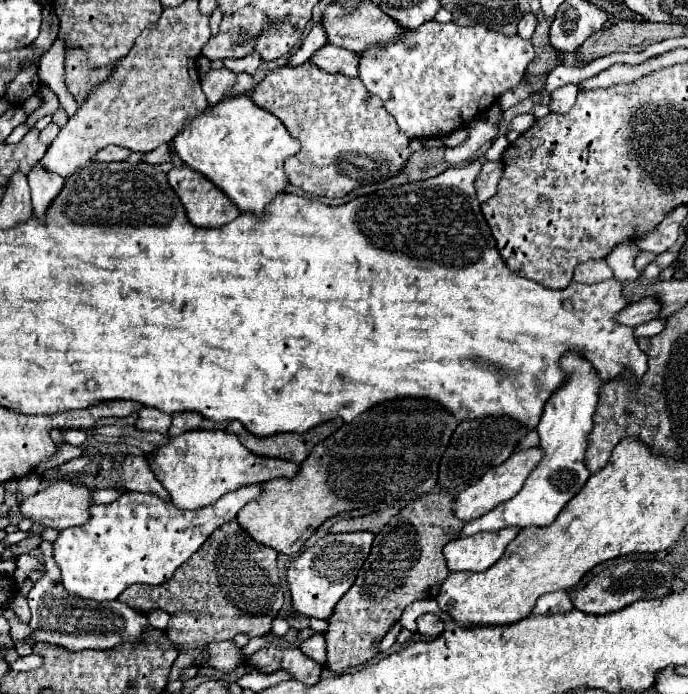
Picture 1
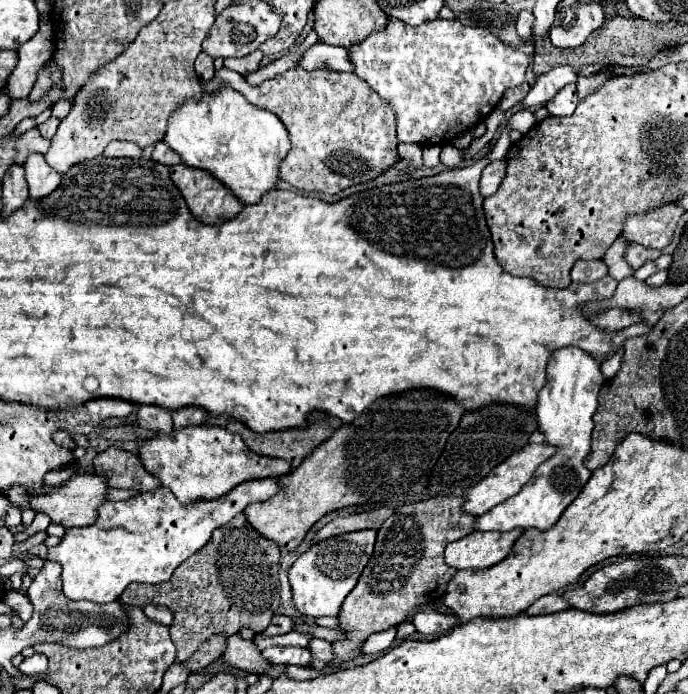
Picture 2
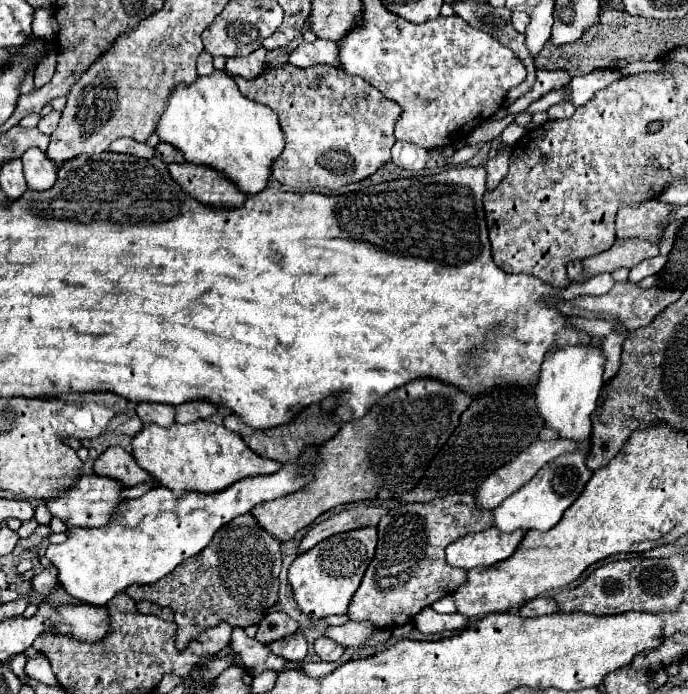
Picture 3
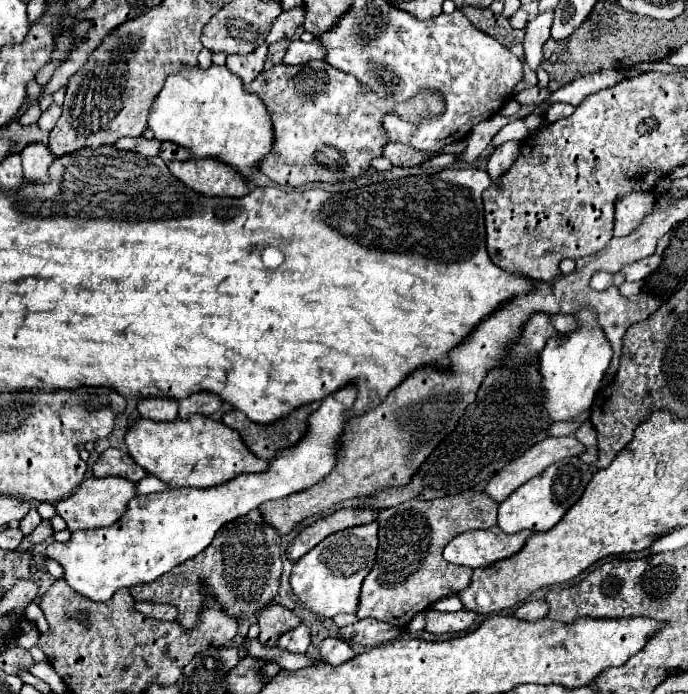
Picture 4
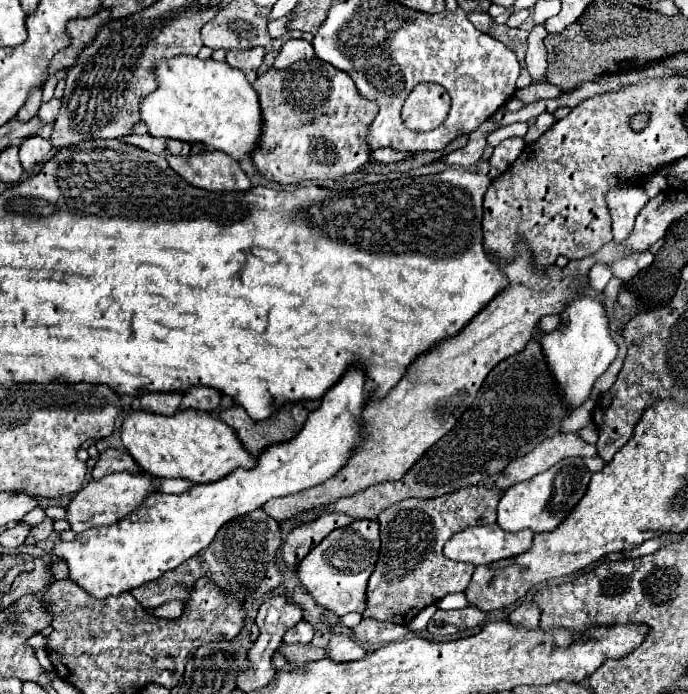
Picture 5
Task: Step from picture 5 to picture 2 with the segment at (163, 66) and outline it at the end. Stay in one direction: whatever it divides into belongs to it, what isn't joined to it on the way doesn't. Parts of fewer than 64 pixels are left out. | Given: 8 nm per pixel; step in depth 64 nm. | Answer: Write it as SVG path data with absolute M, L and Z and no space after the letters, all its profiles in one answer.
M224 86L216 96L204 94L200 102L184 102L170 116L164 142L180 154L184 164L210 172L242 204L256 204L266 192L278 188L278 168L290 152L288 130L280 118L250 104L230 86Z

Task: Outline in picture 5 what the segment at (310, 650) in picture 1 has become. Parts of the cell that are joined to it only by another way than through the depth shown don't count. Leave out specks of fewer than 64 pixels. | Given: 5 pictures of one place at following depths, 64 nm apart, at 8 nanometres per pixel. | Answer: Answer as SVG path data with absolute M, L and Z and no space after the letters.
M334 634L326 644L326 648L328 648L328 658L334 662L352 662L366 656L366 650L360 646L360 642L342 634Z

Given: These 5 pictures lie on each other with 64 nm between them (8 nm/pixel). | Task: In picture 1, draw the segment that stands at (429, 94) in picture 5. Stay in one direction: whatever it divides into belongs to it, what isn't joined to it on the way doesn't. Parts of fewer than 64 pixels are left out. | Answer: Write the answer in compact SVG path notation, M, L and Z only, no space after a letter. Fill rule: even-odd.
M300 64L300 66L282 66L266 74L266 78L254 88L252 100L278 116L288 132L300 140L302 150L298 156L286 160L286 176L288 180L302 188L308 194L328 196L328 198L342 198L350 194L358 186L382 182L402 172L410 158L408 140L400 132L396 120L384 110L378 96L372 96L360 78L348 78L344 74L330 74L314 64ZM220 68L220 70L210 70L206 78L202 78L202 92L206 94L210 104L216 104L222 100L224 92L234 84L234 72Z

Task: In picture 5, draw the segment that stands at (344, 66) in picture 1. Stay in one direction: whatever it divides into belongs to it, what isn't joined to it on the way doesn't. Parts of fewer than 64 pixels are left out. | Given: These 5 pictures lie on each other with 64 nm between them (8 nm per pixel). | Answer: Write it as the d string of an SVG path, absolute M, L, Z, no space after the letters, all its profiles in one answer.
M288 40L282 46L282 50L280 50L280 54L278 54L276 62L274 62L274 68L288 68L296 60L314 58L314 56L316 54L314 54L314 48L312 48L310 42L306 42L306 40Z

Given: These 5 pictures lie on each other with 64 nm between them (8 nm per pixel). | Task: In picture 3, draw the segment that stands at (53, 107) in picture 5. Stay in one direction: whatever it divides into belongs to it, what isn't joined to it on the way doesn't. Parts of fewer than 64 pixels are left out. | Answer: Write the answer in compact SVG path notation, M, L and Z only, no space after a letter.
M50 112L48 116L44 116L44 118L40 120L40 124L38 124L38 130L50 136L50 134L54 132L54 128L58 126L58 120L60 120L60 112Z

